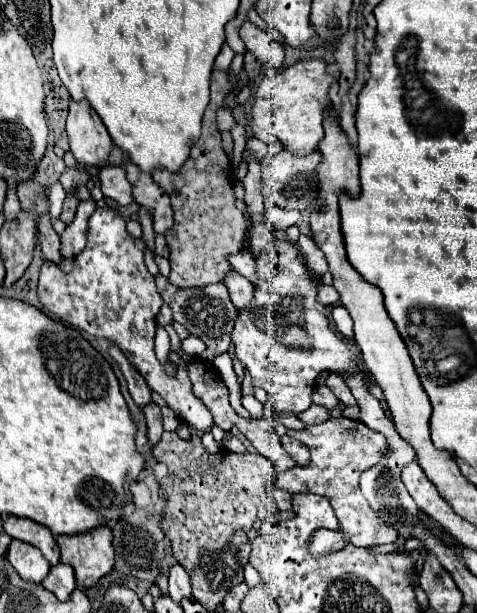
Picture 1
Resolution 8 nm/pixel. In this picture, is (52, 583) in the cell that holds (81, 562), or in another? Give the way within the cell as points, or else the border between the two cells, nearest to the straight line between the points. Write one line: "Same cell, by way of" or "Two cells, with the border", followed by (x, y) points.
Two cells, with the border (60, 562), (73, 567), (78, 588)

